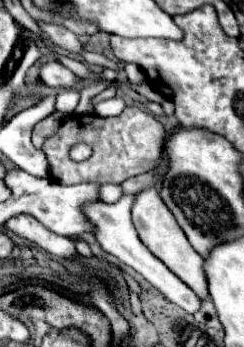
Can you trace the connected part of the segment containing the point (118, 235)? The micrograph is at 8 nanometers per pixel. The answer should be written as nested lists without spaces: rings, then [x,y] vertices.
[[[124,195],[118,203],[114,203],[114,205],[108,205],[108,203],[92,203],[92,205],[88,205],[88,207],[84,207],[84,211],[86,211],[86,215],[90,217],[90,221],[96,225],[96,239],[98,239],[98,243],[102,245],[102,249],[106,251],[106,253],[110,253],[110,255],[114,255],[114,257],[118,257],[122,263],[126,263],[126,265],[130,265],[132,269],[136,269],[146,281],[150,281],[168,301],[172,301],[172,303],[176,303],[176,305],[180,305],[184,311],[188,311],[188,313],[194,313],[194,311],[198,311],[200,309],[200,299],[194,295],[194,291],[186,285],[186,283],[182,283],[168,267],[164,267],[152,253],[150,253],[150,249],[138,239],[138,233],[136,233],[136,229],[134,229],[134,225],[132,225],[132,219],[130,219],[130,209],[132,209],[132,205],[134,205],[134,199],[136,199],[136,195]]]

